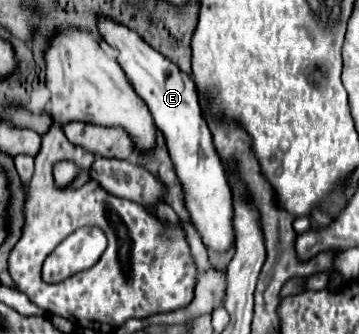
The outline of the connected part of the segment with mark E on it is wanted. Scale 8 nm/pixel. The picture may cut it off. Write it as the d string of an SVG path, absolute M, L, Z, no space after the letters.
M98 16L98 32L102 42L118 50L118 64L134 86L136 94L150 108L154 124L166 138L176 172L182 186L186 188L186 208L202 236L204 246L212 250L228 250L234 242L234 228L230 226L232 192L226 182L220 156L212 144L212 134L202 118L194 80L124 24L118 24L106 16Z

